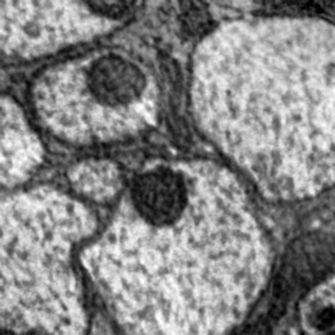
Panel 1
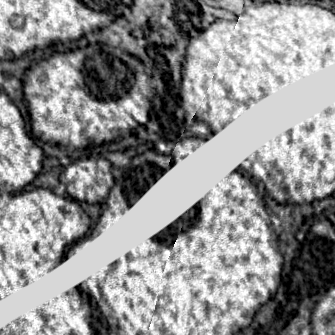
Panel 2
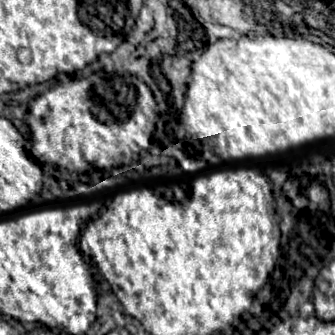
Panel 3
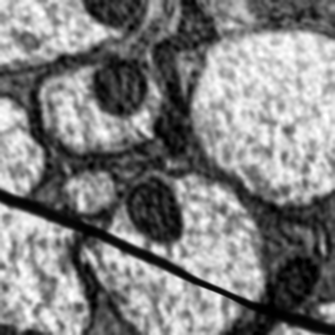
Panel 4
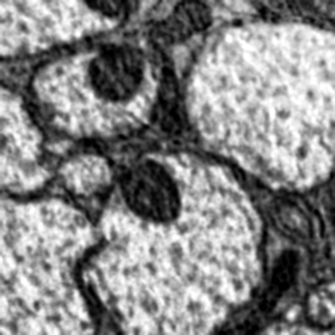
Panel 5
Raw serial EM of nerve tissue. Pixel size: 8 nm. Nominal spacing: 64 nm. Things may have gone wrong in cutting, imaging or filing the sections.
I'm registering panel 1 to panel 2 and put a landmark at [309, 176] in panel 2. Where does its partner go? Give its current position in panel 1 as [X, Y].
[298, 171]

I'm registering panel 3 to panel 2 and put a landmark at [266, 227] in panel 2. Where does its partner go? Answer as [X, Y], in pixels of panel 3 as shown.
[262, 194]

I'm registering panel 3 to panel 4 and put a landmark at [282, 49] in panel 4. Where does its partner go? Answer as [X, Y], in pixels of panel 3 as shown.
[276, 63]

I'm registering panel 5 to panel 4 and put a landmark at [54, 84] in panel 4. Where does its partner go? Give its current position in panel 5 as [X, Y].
[48, 73]

